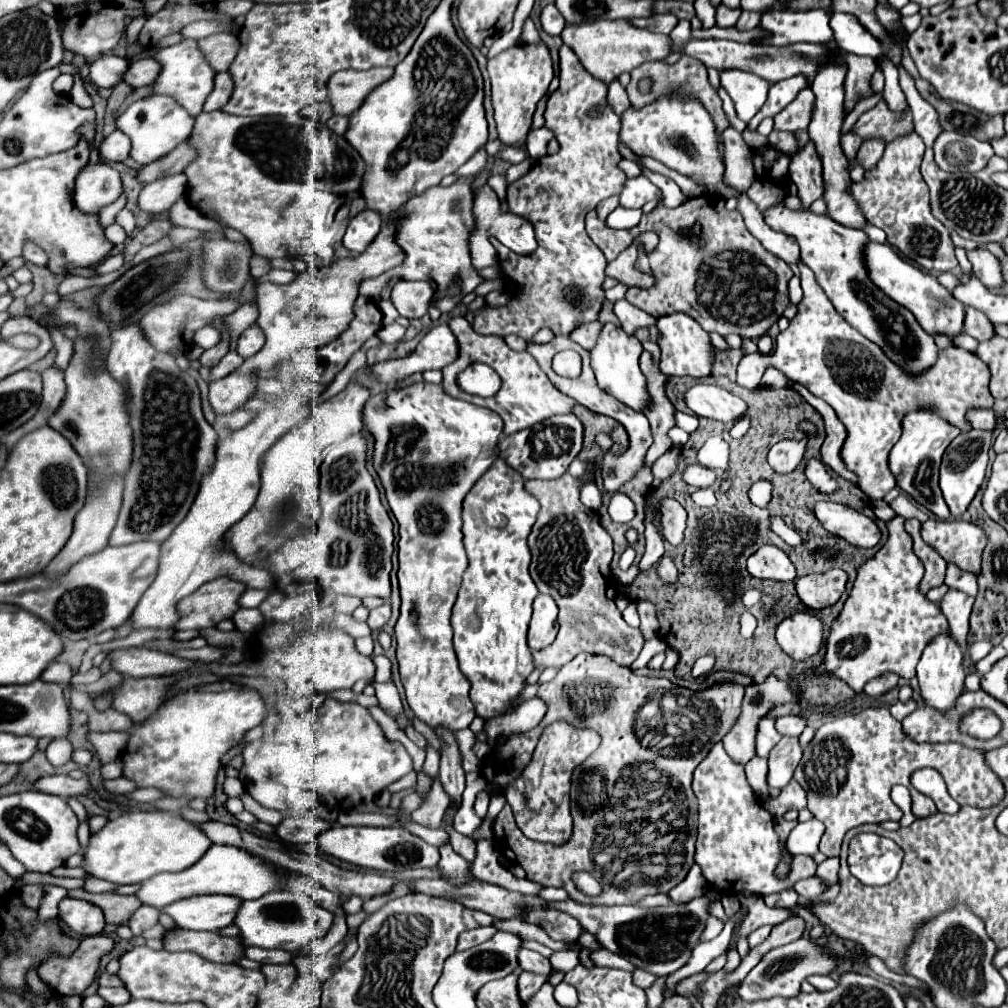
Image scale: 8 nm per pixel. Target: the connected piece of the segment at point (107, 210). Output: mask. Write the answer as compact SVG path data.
M121 195L119 201L115 201L115 203L107 205L107 207L103 207L101 213L99 213L99 223L101 223L101 227L103 227L103 229L109 227L109 225L115 221L117 213L119 213L123 207L125 207L125 195Z

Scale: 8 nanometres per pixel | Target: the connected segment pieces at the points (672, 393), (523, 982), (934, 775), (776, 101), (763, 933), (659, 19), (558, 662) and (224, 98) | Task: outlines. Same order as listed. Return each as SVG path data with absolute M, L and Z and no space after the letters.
M671 377L667 383L667 397L669 401L679 409L679 411L689 411L687 405L683 403L683 393L693 387L699 381L707 381L707 379L691 379L691 377Z
M523 971L519 975L519 995L521 995L523 1003L527 1003L527 999L531 995L535 995L545 981L547 981L547 977L543 977L543 975L535 975L531 971Z
M925 767L925 769L915 771L911 775L911 783L921 793L929 795L935 801L935 805L937 805L939 811L943 811L943 813L957 813L961 809L961 805L957 801L953 801L951 795L947 793L945 783L943 783L943 777L935 769Z
M793 77L787 81L779 81L775 85L771 85L769 89L769 97L765 101L765 105L759 109L759 113L749 121L749 129L755 129L763 117L775 117L781 109L785 109L801 89L807 87L807 79L805 77Z
M761 927L761 929L753 931L753 933L747 937L749 947L757 947L757 945L761 945L761 943L769 937L769 931L771 931L771 927Z
M663 13L663 15L651 15L651 17L637 17L631 19L631 25L639 27L639 29L647 29L647 31L655 31L655 33L665 33L669 35L671 29L677 25L677 17L671 13Z
M565 473L555 481L525 481L525 489L541 503L541 511L529 535L531 549L531 577L539 593L551 595L559 607L559 633L555 641L533 653L535 669L561 667L577 653L603 653L619 665L631 665L641 649L643 635L639 629L629 627L621 611L615 607L617 589L613 587L611 563L611 537L601 527L597 513L587 511L579 501L577 481Z
M217 73L213 91L209 93L209 97L207 97L205 105L203 105L203 111L217 111L217 109L221 109L229 101L231 91L233 91L231 75L229 73Z

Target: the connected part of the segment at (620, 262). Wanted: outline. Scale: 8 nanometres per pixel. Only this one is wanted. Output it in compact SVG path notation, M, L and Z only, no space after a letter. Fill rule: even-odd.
M635 239L625 251L621 251L619 257L615 261L611 261L605 271L607 271L607 277L615 277L617 281L621 281L627 287L649 289L653 285L653 277L635 269L637 245L639 245L639 239Z

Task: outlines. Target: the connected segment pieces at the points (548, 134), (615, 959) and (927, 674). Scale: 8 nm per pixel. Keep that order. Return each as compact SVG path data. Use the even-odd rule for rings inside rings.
M541 127L537 131L531 131L527 135L527 151L533 159L539 159L547 154L548 142L554 138L554 133L547 127Z
M597 949L591 953L591 959L595 961L595 965L599 967L617 967L617 969L625 969L625 971L635 971L635 965L631 965L627 959L623 959L621 955L615 955L607 949Z
M949 633L937 635L923 651L923 657L917 665L917 679L921 689L921 699L927 707L937 711L951 711L955 701L965 691L965 669L963 669L963 649L949 637Z

